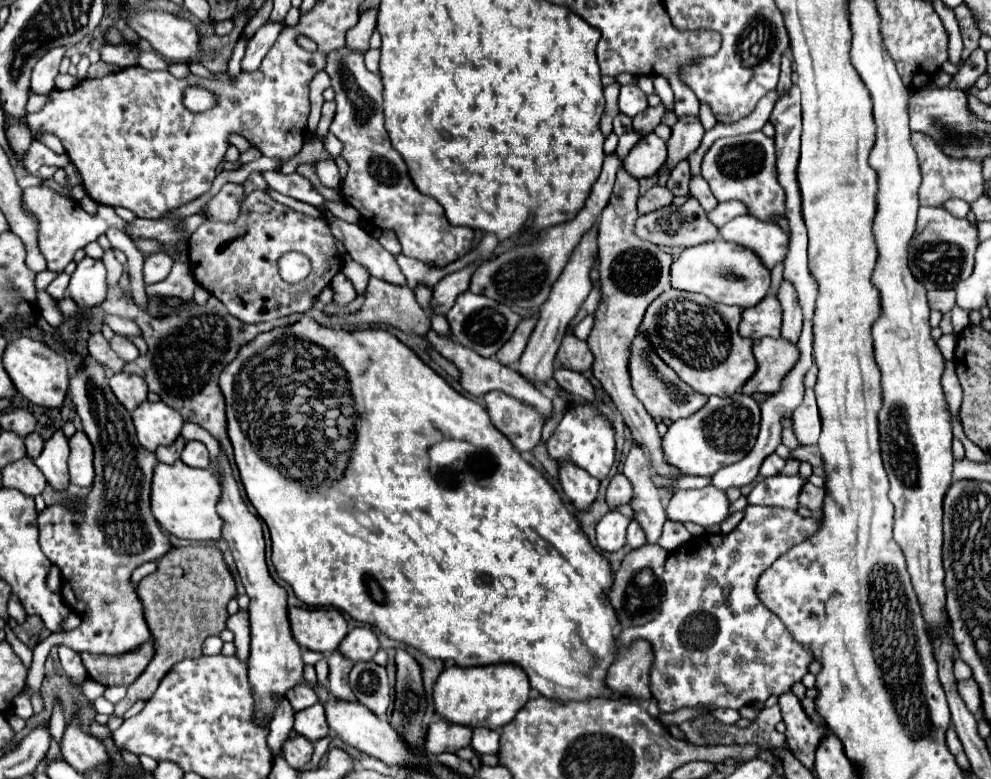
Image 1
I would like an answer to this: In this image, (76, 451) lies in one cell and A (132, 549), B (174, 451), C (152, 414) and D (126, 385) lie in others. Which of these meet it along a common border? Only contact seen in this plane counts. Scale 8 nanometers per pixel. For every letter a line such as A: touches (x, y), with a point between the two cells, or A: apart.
A: touches (93, 455)
B: apart
C: apart
D: apart

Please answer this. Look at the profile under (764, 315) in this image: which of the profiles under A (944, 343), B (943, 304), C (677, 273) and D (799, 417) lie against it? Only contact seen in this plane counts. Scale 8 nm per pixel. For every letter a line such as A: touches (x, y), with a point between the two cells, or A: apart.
A: apart
B: apart
C: touches (757, 303)
D: apart

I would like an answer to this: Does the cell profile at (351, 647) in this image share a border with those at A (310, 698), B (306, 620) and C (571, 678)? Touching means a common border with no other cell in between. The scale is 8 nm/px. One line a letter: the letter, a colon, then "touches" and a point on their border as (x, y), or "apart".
A: apart
B: touches (343, 640)
C: touches (370, 627)

